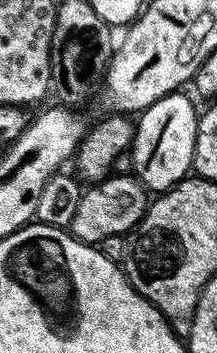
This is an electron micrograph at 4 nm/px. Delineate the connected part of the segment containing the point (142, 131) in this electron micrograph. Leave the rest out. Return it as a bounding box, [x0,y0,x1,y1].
[131,93,199,191]

